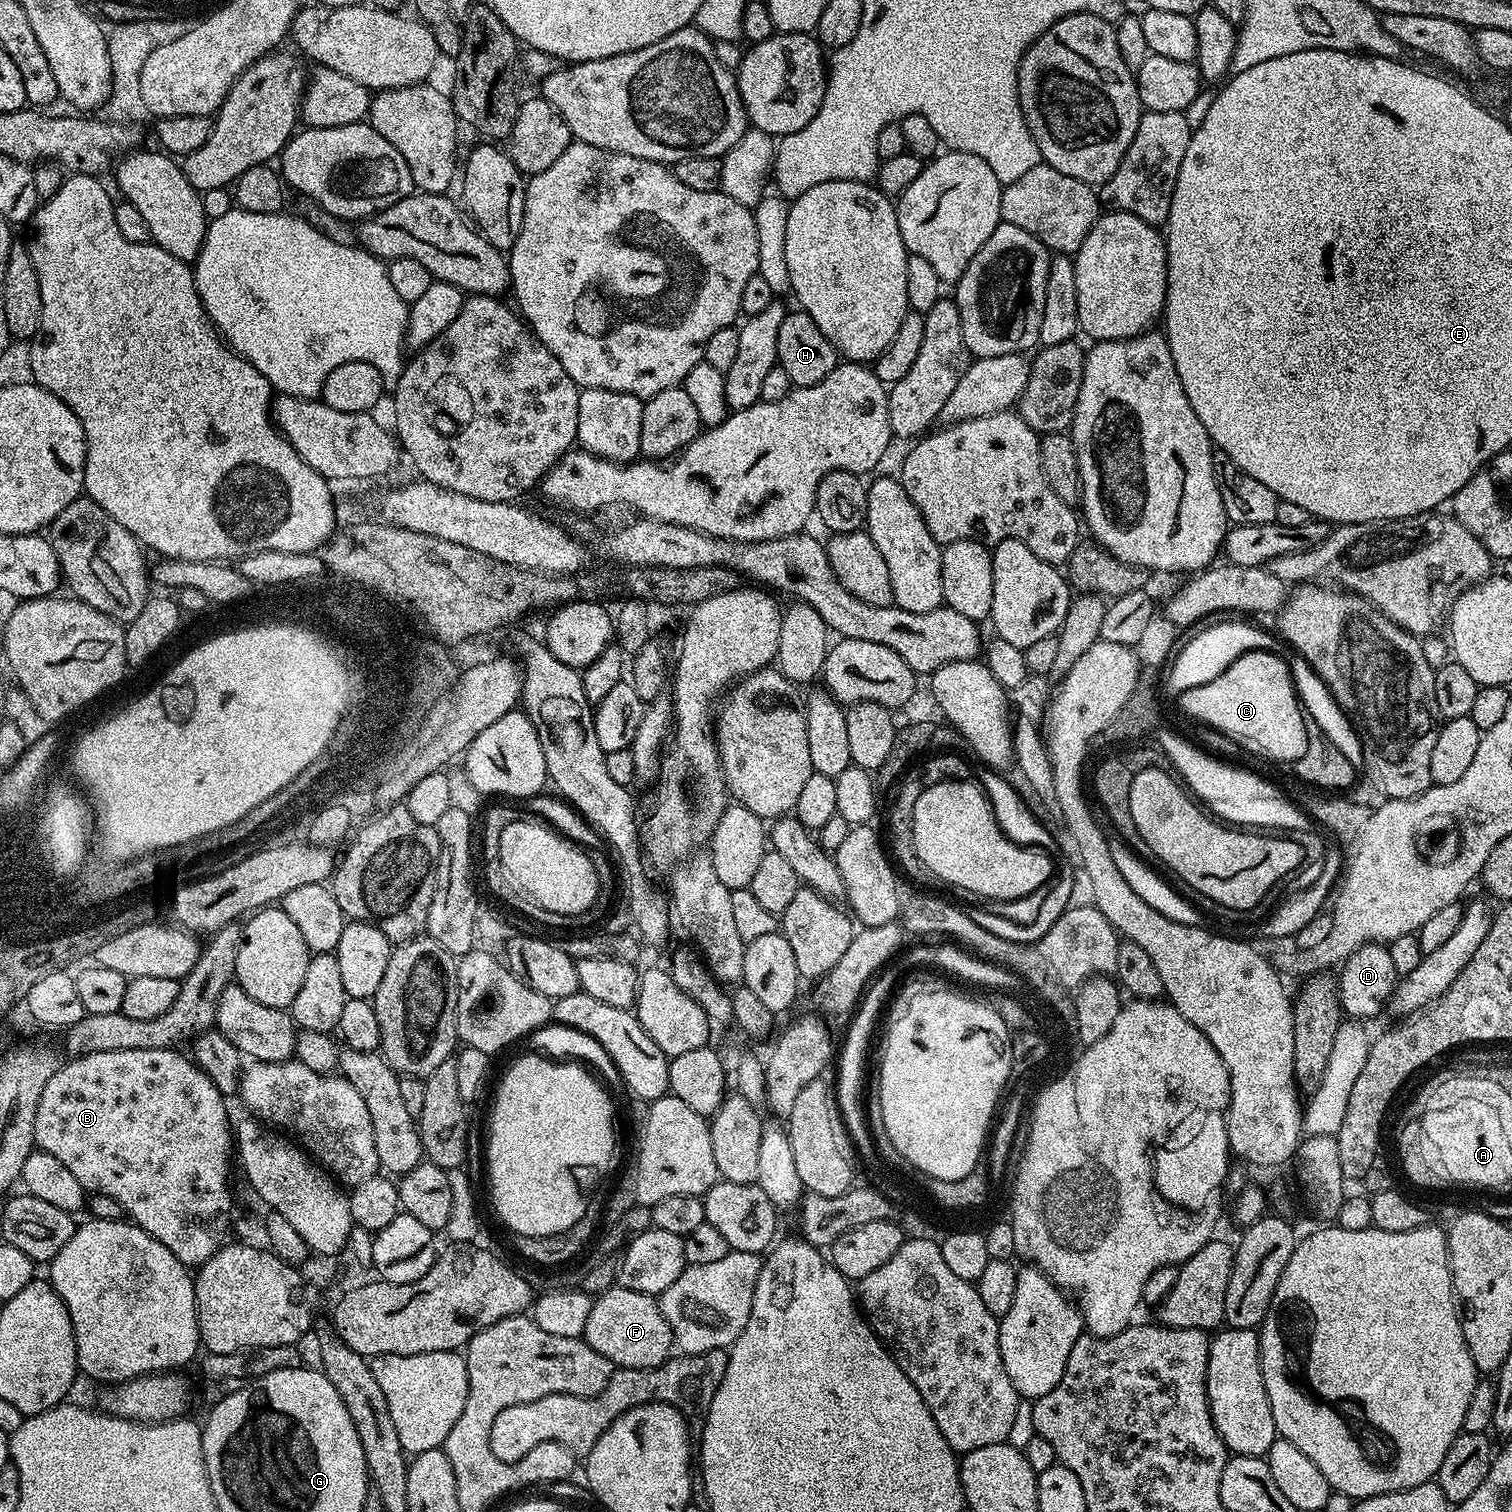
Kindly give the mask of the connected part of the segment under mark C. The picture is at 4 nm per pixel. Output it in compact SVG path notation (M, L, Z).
M1272 651L1247 652L1213 681L1179 693L1180 708L1188 716L1253 744L1273 762L1294 762L1306 754L1306 713L1297 699L1289 665Z

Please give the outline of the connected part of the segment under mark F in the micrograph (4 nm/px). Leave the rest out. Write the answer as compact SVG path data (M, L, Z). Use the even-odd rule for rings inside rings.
M613 1286L593 1299L583 1340L616 1368L653 1368L673 1355L672 1331L657 1297Z

